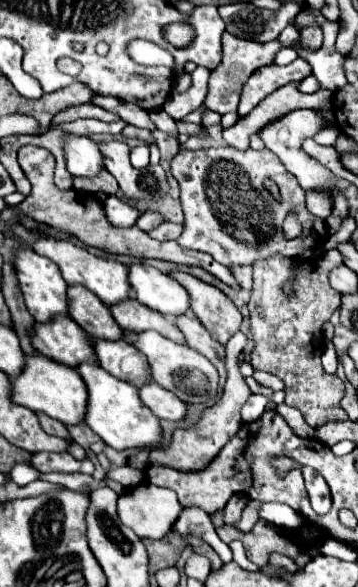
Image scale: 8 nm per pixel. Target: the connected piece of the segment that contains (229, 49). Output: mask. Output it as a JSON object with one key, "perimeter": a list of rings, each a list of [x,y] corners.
{"perimeter":[[[227,31],[223,33],[221,43],[223,43],[223,59],[221,59],[221,65],[217,65],[217,69],[211,71],[209,91],[207,91],[207,97],[205,97],[205,107],[215,111],[215,113],[219,113],[219,115],[225,115],[225,113],[235,113],[237,111],[239,97],[241,97],[243,85],[249,79],[249,75],[255,69],[263,67],[263,65],[271,65],[275,61],[275,55],[279,53],[279,49],[283,45],[281,45],[279,39],[269,41],[269,43],[257,43],[257,41],[239,39],[239,37],[233,37]]]}

